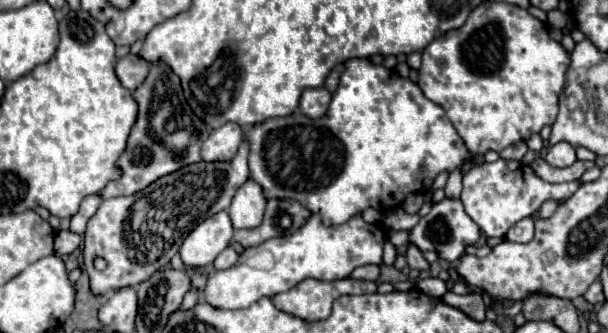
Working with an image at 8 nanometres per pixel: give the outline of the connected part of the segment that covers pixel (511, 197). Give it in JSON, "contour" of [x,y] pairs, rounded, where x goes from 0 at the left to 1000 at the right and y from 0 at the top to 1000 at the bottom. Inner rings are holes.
{"contour":[[[816,480],[816,486],[793,486],[776,498],[763,523],[763,565],[760,565],[760,613],[766,643],[789,679],[789,691],[806,715],[829,715],[839,679],[845,679],[859,655],[878,649],[898,601],[911,601],[928,613],[951,565],[957,559],[954,541],[928,547],[928,553],[905,553],[895,547],[868,492],[855,480]]]}

